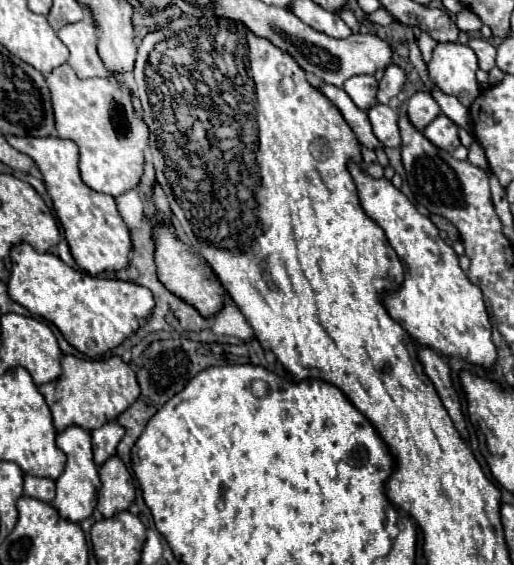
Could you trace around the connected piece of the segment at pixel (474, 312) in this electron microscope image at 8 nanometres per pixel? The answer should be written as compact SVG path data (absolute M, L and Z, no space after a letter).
M350 163L350 173L358 187L362 209L386 233L390 247L404 265L404 283L398 291L386 293L384 305L394 321L398 321L412 339L430 347L442 357L460 357L470 365L480 365L490 371L496 363L496 347L490 337L490 317L478 285L470 283L458 265L458 255L448 247L434 223L416 211L410 199L386 179L372 179L356 163Z

